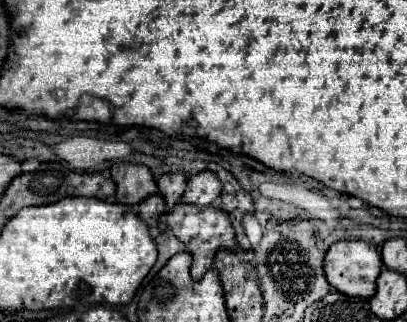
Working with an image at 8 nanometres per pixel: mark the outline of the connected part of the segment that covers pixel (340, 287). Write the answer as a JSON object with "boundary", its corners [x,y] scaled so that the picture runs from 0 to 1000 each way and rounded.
{"boundary":[[[838,745],[823,752],[799,795],[794,832],[799,832],[799,863],[813,882],[818,901],[853,913],[853,919],[872,919],[872,925],[912,925],[921,913],[921,876],[926,857],[936,851],[936,795],[931,783],[892,752],[892,745]]]}

